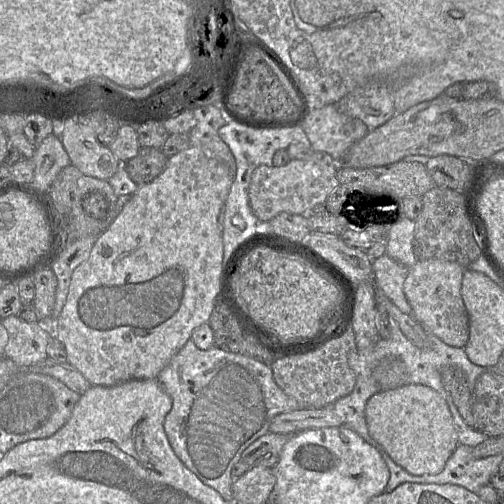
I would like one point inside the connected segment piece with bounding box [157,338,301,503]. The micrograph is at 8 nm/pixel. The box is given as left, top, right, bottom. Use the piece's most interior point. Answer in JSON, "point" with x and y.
{"point":[223,401]}

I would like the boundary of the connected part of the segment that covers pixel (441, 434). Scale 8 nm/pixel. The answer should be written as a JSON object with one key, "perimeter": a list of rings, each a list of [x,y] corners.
{"perimeter":[[[408,384],[376,393],[366,403],[365,418],[370,436],[412,475],[442,472],[459,444],[446,400],[425,385]]]}

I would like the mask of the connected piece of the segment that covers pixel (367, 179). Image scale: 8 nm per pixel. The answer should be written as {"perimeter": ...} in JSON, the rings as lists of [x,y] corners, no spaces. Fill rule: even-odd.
{"perimeter":[[[398,161],[389,165],[371,167],[371,168],[349,168],[340,167],[337,172],[339,185],[350,193],[350,201],[352,198],[373,202],[369,209],[379,209],[384,204],[376,198],[376,196],[385,194],[397,201],[410,196],[422,197],[427,191],[435,186],[426,166],[419,162]]]}

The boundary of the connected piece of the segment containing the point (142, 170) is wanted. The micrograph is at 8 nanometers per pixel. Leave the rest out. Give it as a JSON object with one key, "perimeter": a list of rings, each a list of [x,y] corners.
{"perimeter":[[[140,148],[138,154],[127,161],[126,171],[137,186],[143,186],[165,169],[167,160],[161,148]]]}

